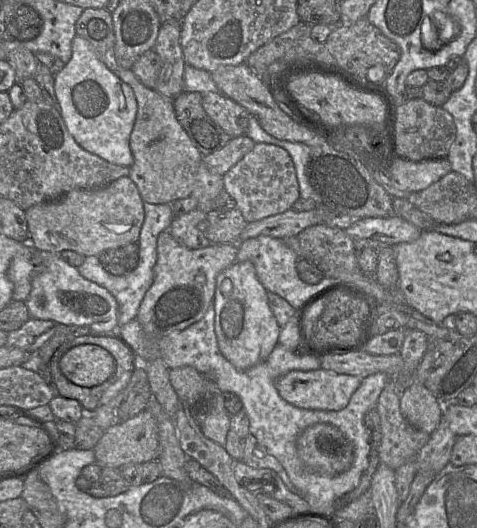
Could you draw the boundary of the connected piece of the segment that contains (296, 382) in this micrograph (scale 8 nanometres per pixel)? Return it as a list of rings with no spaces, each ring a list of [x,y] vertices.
[[[322,368],[310,371],[293,370],[277,378],[275,387],[285,401],[298,408],[337,411],[347,406],[361,380],[358,376],[339,374]]]

